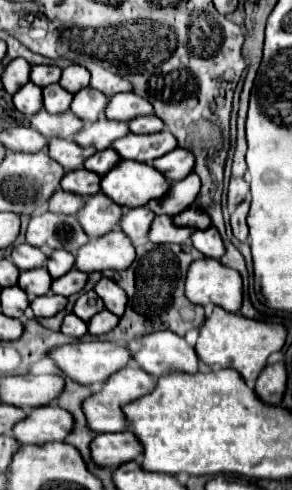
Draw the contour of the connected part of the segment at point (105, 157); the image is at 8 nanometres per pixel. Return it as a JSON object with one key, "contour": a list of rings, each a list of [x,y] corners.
{"contour":[[[108,148],[108,150],[102,150],[102,152],[96,152],[94,156],[90,156],[86,162],[84,162],[84,168],[104,176],[104,172],[112,170],[122,158],[118,156],[118,152],[114,152],[114,148]]]}

